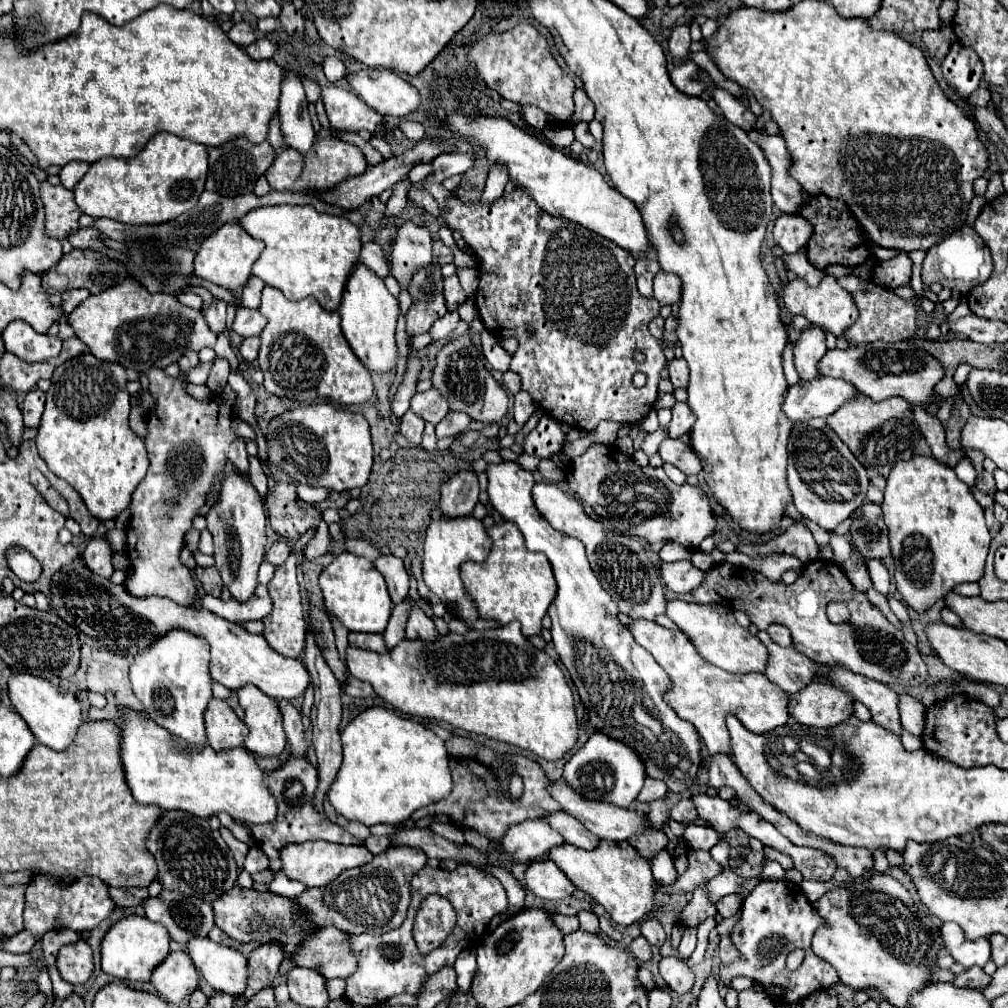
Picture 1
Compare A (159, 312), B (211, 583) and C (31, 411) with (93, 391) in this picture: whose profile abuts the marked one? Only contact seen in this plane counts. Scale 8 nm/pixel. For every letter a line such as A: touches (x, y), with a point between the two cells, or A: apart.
A: touches (106, 360)
B: apart
C: touches (43, 410)

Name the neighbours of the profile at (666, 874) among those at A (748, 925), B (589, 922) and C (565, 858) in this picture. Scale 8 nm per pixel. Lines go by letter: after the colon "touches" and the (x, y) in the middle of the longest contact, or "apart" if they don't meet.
A: apart
B: apart
C: touches (652, 872)

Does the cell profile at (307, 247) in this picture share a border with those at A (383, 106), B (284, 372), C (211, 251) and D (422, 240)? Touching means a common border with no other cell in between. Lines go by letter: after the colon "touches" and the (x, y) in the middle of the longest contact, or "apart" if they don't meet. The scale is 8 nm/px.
A: apart
B: touches (301, 299)
C: touches (253, 238)
D: apart

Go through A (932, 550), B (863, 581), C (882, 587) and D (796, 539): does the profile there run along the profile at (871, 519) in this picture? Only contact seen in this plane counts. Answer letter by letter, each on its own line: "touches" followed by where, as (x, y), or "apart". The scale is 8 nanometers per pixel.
A: touches (886, 529)
B: touches (860, 556)
C: touches (876, 559)
D: apart

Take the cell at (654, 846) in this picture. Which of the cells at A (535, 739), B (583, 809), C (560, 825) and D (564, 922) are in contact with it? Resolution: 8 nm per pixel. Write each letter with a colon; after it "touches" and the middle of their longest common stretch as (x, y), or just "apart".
A: apart
B: touches (637, 833)
C: apart
D: apart

